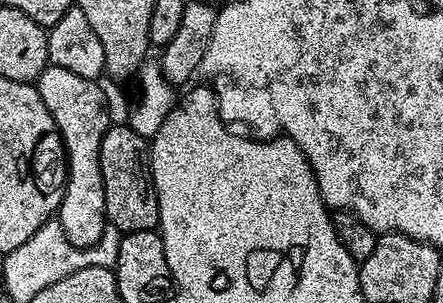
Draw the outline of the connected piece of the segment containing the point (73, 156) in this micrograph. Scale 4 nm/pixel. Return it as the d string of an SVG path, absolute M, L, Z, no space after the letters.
M48 64L34 84L38 95L42 95L42 103L46 103L46 111L54 115L54 123L64 140L64 156L68 158L68 182L58 210L60 226L74 247L95 249L96 244L106 237L100 152L110 118L104 93L96 81L82 79L82 75L74 75L74 71L66 71L66 67L57 65Z

